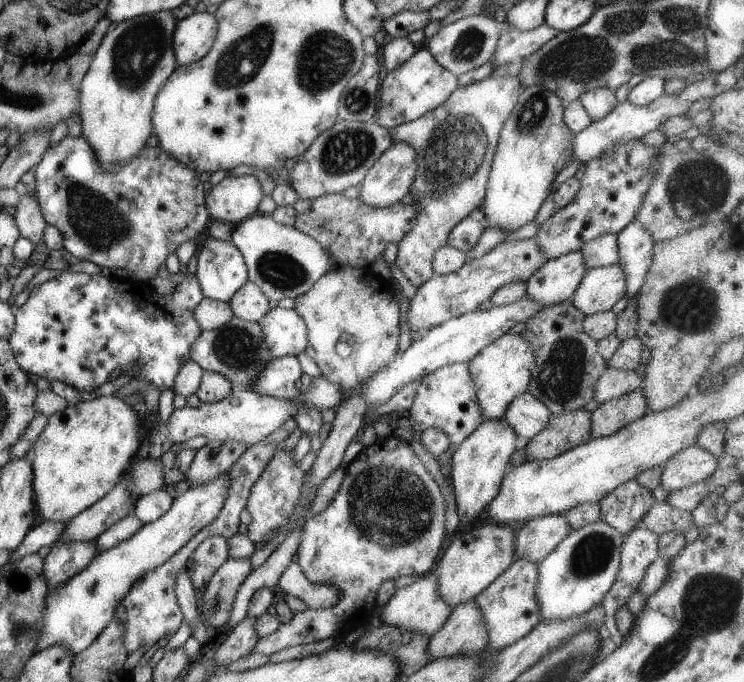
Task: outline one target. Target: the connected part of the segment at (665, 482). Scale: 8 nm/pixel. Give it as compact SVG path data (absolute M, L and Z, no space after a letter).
M689 446L663 464L661 485L669 493L711 478L720 462L699 446Z

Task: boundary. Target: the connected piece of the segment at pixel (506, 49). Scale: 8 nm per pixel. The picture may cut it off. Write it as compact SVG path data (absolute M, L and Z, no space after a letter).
M506 21L499 27L501 34L494 51L493 70L502 64L521 62L558 34L555 28L550 28L546 23L527 31L518 30Z

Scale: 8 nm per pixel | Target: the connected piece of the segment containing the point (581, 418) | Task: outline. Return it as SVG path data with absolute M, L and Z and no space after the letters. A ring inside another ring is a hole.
M586 409L564 412L550 417L546 428L527 442L528 461L551 459L591 439L591 413Z

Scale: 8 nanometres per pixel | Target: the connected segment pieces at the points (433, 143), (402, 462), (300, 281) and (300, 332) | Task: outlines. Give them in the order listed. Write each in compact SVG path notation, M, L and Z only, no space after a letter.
M516 76L503 78L485 78L466 86L458 86L456 90L440 106L433 108L416 120L399 124L390 129L394 143L406 142L416 150L418 170L414 176L410 194L414 195L414 206L418 206L416 222L410 232L398 242L395 263L404 272L404 276L420 288L433 277L433 256L438 248L447 245L450 231L460 220L476 215L487 191L487 182L499 140L499 134L512 109L517 105L522 84Z
M396 434L378 438L370 446L364 446L345 469L340 490L328 503L328 508L322 514L307 517L296 550L297 563L306 578L313 583L332 584L338 590L340 600L332 608L308 608L295 613L288 624L281 624L276 632L258 639L253 650L256 654L269 657L288 646L310 644L324 638L341 639L352 630L367 626L378 608L376 596L382 583L396 580L400 576L416 577L428 573L442 550L442 540L446 536L446 500L440 486L410 444Z
M261 212L235 225L230 241L244 257L249 281L256 284L269 300L276 302L282 298L298 298L308 292L321 276L333 270L330 254L314 238Z
M279 306L272 308L261 318L258 324L261 324L264 342L266 342L272 358L286 355L298 356L308 346L306 322L294 309L283 309Z

